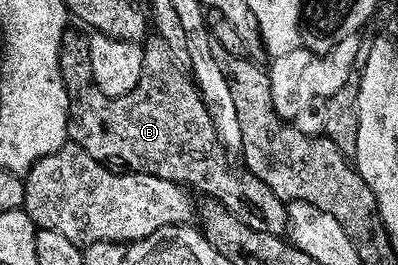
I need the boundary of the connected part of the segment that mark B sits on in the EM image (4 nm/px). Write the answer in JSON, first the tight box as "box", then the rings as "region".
{"box":[60,30,286,236],"region":[[[73,30],[62,33],[60,74],[70,103],[70,117],[66,123],[65,135],[73,143],[79,144],[85,152],[92,154],[92,158],[115,170],[152,174],[189,186],[195,193],[202,192],[198,194],[220,201],[224,207],[232,210],[232,214],[236,214],[236,218],[240,218],[240,222],[252,226],[252,230],[270,232],[274,236],[282,236],[286,232],[286,204],[271,188],[264,186],[260,178],[248,171],[238,173],[226,161],[228,150],[218,138],[216,126],[208,114],[206,103],[202,101],[202,95],[198,92],[198,85],[194,83],[191,73],[174,57],[172,50],[168,50],[168,42],[164,42],[162,36],[154,34],[145,41],[141,49],[144,66],[140,82],[123,96],[105,96],[94,85],[92,66],[88,58],[89,45],[90,41],[85,35],[81,36]]]}

